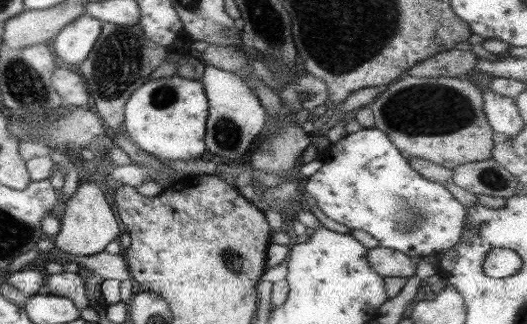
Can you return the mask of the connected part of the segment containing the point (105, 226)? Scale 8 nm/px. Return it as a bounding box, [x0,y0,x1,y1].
[54,184,120,256]

